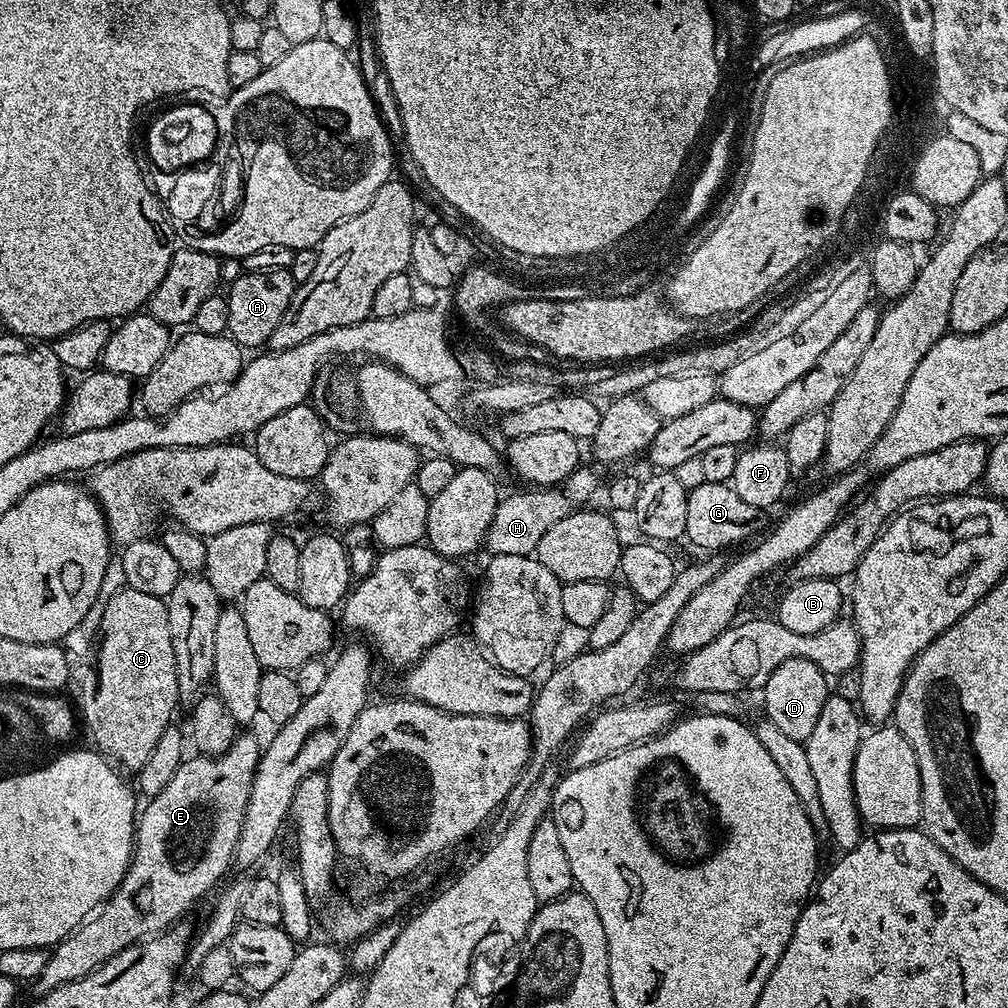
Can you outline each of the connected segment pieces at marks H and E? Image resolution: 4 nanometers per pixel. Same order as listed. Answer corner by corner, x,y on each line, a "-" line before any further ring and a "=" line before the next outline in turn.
578,466
570,475
568,475
568,479
566,481
566,486
540,486
537,487
535,490
528,490
532,492
512,492
509,494
509,496
505,495
503,499
501,499
501,502
498,507
494,510
494,518
490,522
490,526
488,527
488,533
484,535
484,543
483,547
485,549
489,548
489,553
491,553
492,556
498,556
498,555
524,555
524,556
532,556
533,553
535,553
536,547
538,546
538,542
542,542
542,534
546,534
546,530
550,530
550,526
555,526
558,522
562,522
562,518
566,518
569,516
572,512
578,512
581,511
585,507
584,504
587,502
588,499
591,498
592,495
596,492
596,487
599,486
600,480
598,477
596,477
596,472
592,468
584,468
585,466
=
240,734
221,756
192,754
184,759
174,778
170,778
166,790
151,797
145,803
148,804
145,808
143,805
136,821
132,861
129,862
116,893
104,901
95,915
51,949
46,970
42,970
34,982
37,993
49,992
90,974
95,968
101,968
112,956
117,956
123,948
132,948
161,932
167,932
173,924
187,917
184,915
223,878
228,866
233,865
238,834
242,830
246,802
250,802
250,790
261,751
262,744
254,737

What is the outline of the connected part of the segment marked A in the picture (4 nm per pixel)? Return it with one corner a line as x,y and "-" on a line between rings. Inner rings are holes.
273,267
268,271
240,274
240,277
226,289
230,306
227,335
245,350
263,349
274,334
274,330
278,330
278,322
282,322
282,314
286,314
297,287
291,271
286,268

